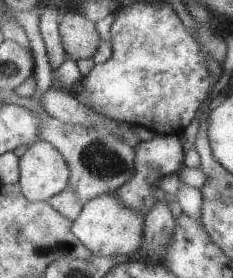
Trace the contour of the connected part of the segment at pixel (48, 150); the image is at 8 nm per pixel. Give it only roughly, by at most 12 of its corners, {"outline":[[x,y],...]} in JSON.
{"outline":[[39,140],[18,158],[18,185],[30,201],[68,186],[69,167]]}

